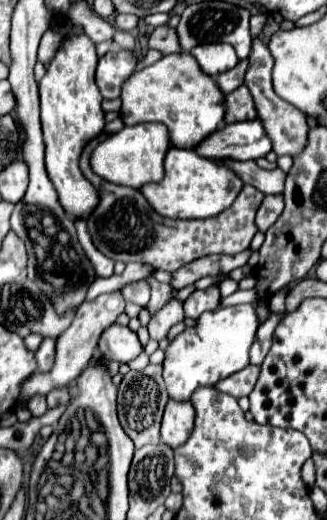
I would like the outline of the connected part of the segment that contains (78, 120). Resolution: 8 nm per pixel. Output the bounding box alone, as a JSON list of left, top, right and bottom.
[40,36,104,220]

